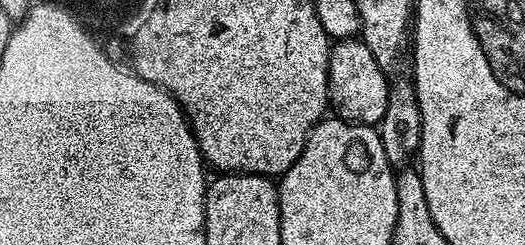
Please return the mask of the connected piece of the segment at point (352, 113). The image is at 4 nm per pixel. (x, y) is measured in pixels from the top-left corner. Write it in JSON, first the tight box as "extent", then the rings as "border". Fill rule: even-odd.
{"extent":[328,38,391,126],"border":[[[360,38],[337,41],[330,50],[330,69],[328,70],[329,107],[336,111],[337,119],[348,120],[351,124],[376,126],[388,110],[388,94],[391,81],[387,73],[372,58],[372,50]]]}

